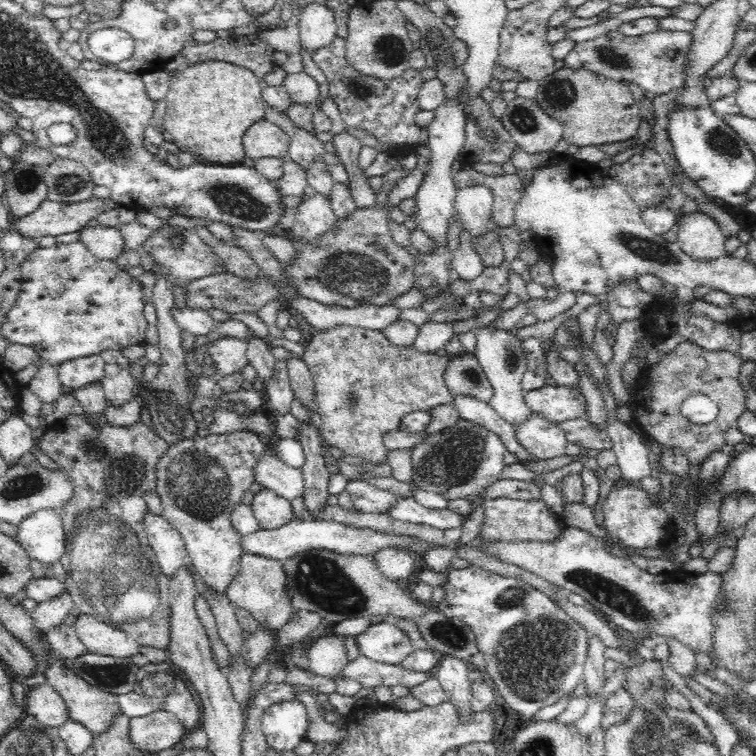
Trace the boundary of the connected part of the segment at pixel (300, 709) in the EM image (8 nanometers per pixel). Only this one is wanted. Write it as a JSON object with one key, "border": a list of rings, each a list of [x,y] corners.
{"border":[[[284,700],[266,707],[261,725],[268,748],[279,752],[292,752],[304,740],[309,720],[306,708],[299,700]]]}

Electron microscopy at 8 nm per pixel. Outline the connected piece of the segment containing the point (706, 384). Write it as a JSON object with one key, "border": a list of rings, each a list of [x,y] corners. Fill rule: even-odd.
{"border":[[[686,340],[679,343],[638,376],[633,388],[634,426],[649,439],[659,442],[662,450],[676,447],[685,453],[690,463],[702,466],[710,453],[728,446],[724,434],[728,428],[737,428],[738,417],[746,409],[746,392],[739,380],[742,364],[742,358],[729,350],[712,352]],[[693,394],[705,394],[719,406],[717,417],[712,422],[694,424],[683,416],[683,400]]]}

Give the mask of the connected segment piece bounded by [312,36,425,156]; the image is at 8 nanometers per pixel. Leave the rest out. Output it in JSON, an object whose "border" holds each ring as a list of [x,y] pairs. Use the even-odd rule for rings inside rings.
{"border":[[[336,36],[326,48],[316,50],[312,59],[324,71],[330,86],[330,99],[338,105],[346,126],[361,128],[379,141],[393,144],[384,145],[387,148],[382,152],[391,152],[395,156],[415,153],[415,147],[424,138],[423,129],[415,122],[416,113],[421,110],[417,102],[418,94],[425,82],[420,71],[409,67],[402,78],[394,80],[379,80],[360,74],[347,63],[345,40],[340,36]]]}

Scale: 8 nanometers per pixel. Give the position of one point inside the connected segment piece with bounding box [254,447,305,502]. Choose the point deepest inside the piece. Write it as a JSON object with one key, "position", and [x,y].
{"position":[271,472]}

